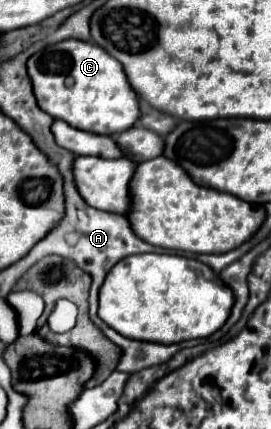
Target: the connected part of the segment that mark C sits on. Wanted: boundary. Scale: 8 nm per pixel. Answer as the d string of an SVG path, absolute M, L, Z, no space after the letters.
M64 39L34 53L26 67L38 107L54 119L100 135L122 133L138 121L138 97L134 97L122 65L94 43Z

